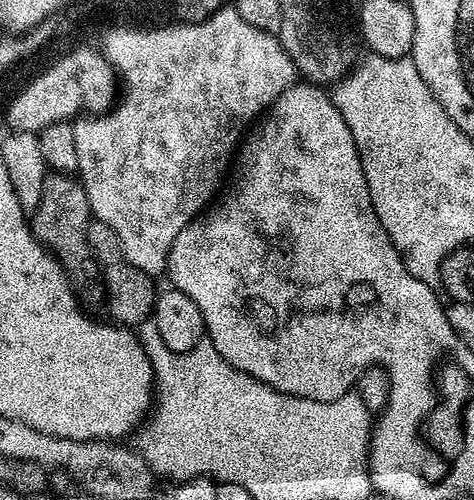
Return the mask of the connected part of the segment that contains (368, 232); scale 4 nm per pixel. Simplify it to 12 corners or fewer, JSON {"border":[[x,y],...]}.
{"border":[[292,85],[172,240],[205,337],[282,394],[355,389],[354,318],[454,333]]}

